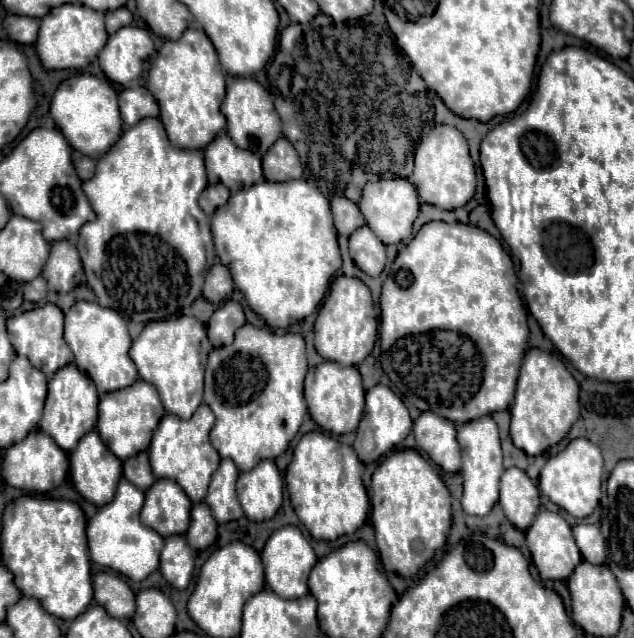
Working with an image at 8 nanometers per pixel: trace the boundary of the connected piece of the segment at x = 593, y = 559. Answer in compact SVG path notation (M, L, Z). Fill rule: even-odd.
M578 524L572 530L574 530L574 540L576 540L584 560L590 564L604 564L606 542L604 542L600 530L592 524Z

